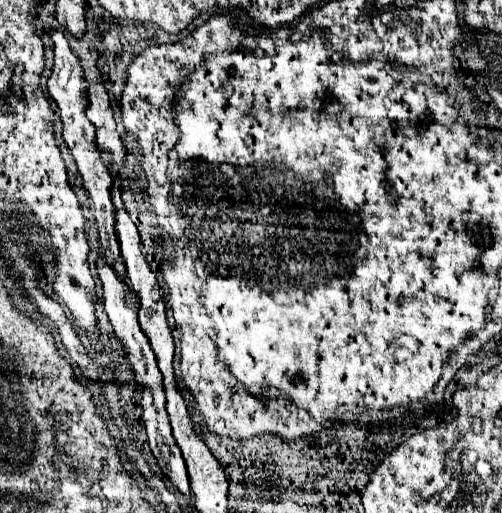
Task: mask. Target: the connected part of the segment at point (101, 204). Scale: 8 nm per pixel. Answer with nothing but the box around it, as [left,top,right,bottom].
[48,30,126,278]

